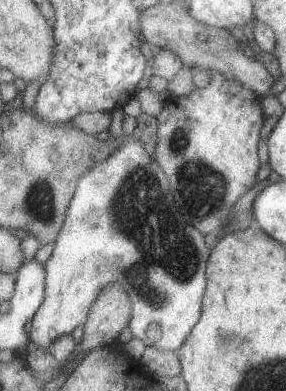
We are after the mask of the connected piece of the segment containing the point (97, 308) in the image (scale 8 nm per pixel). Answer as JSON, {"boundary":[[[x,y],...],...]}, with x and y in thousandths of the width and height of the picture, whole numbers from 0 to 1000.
{"boundary":[[[413,724],[371,729],[322,775],[290,834],[290,882],[252,946],[294,903],[346,885],[399,885],[420,849],[455,834],[465,793],[437,737]]]}

